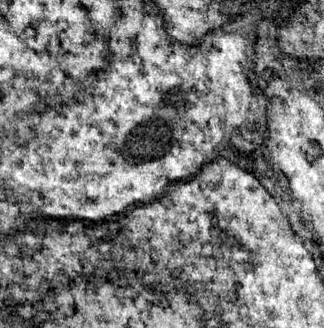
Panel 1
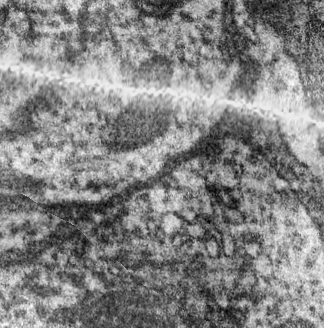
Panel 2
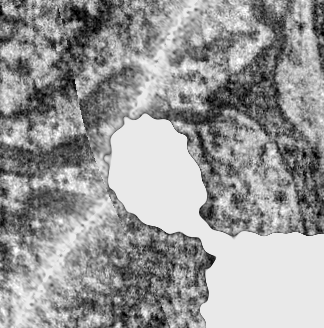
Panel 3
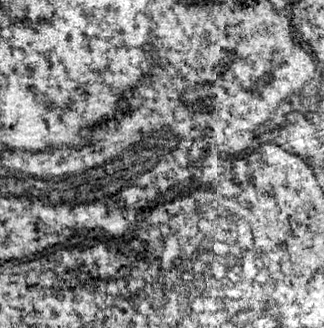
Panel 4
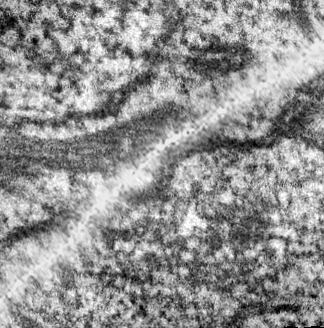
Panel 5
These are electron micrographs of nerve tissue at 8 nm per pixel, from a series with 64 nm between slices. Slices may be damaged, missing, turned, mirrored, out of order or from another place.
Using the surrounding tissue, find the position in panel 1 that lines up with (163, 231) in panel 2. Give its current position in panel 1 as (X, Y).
(157, 253)

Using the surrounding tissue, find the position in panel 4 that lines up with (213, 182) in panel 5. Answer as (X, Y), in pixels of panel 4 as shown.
(192, 228)

